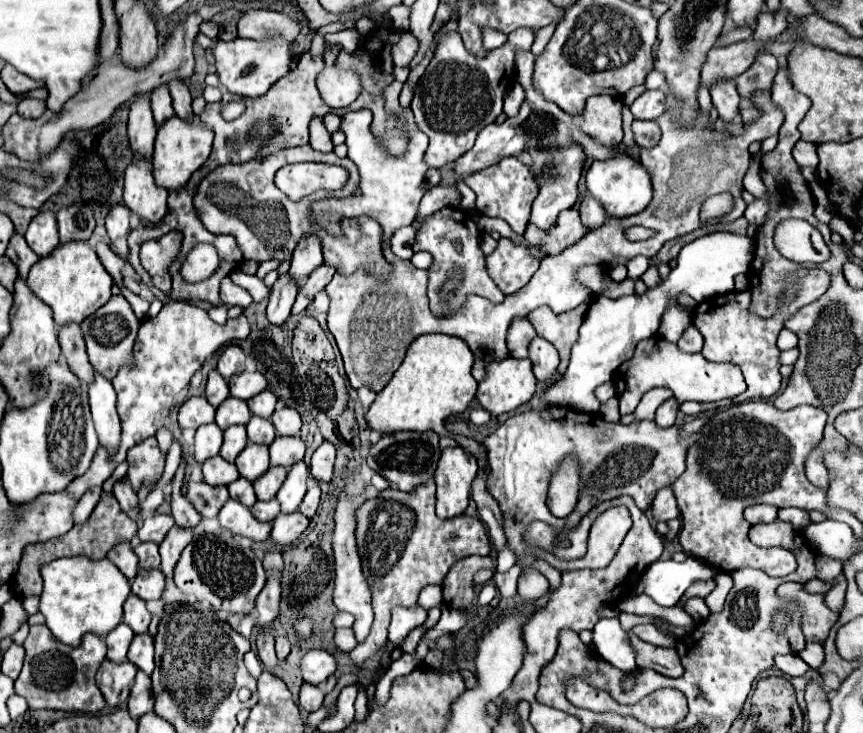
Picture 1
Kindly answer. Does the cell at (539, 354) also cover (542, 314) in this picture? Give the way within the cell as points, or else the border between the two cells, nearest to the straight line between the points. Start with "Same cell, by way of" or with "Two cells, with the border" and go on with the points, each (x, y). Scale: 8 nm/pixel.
Two cells, with the border (537, 336), (543, 337), (558, 350), (560, 356), (560, 364), (557, 370), (558, 377)

